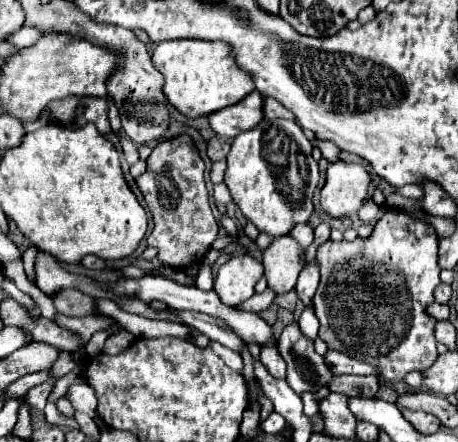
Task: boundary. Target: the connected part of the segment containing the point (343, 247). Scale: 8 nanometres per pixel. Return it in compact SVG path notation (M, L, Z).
M406 211L386 213L374 225L368 239L326 241L318 247L316 261L320 267L320 285L312 299L312 307L320 321L318 337L328 349L372 363L384 381L404 381L410 371L426 371L436 361L436 319L428 315L426 309L434 303L434 289L440 283L438 235L426 219L412 217Z

